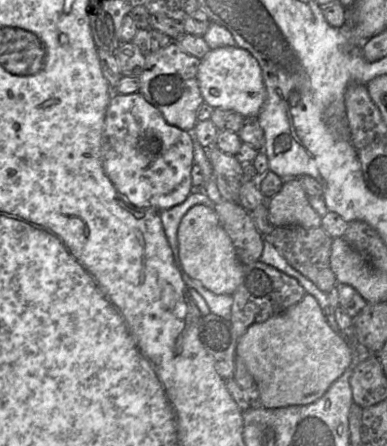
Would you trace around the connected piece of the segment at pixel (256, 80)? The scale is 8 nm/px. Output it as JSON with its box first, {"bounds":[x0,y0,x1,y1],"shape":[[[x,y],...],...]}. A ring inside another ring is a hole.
{"bounds":[197,45,266,118],"shape":[[[236,45],[211,49],[200,60],[197,82],[204,102],[214,109],[235,111],[247,118],[257,117],[264,106],[266,89],[260,65],[247,50]]]}

